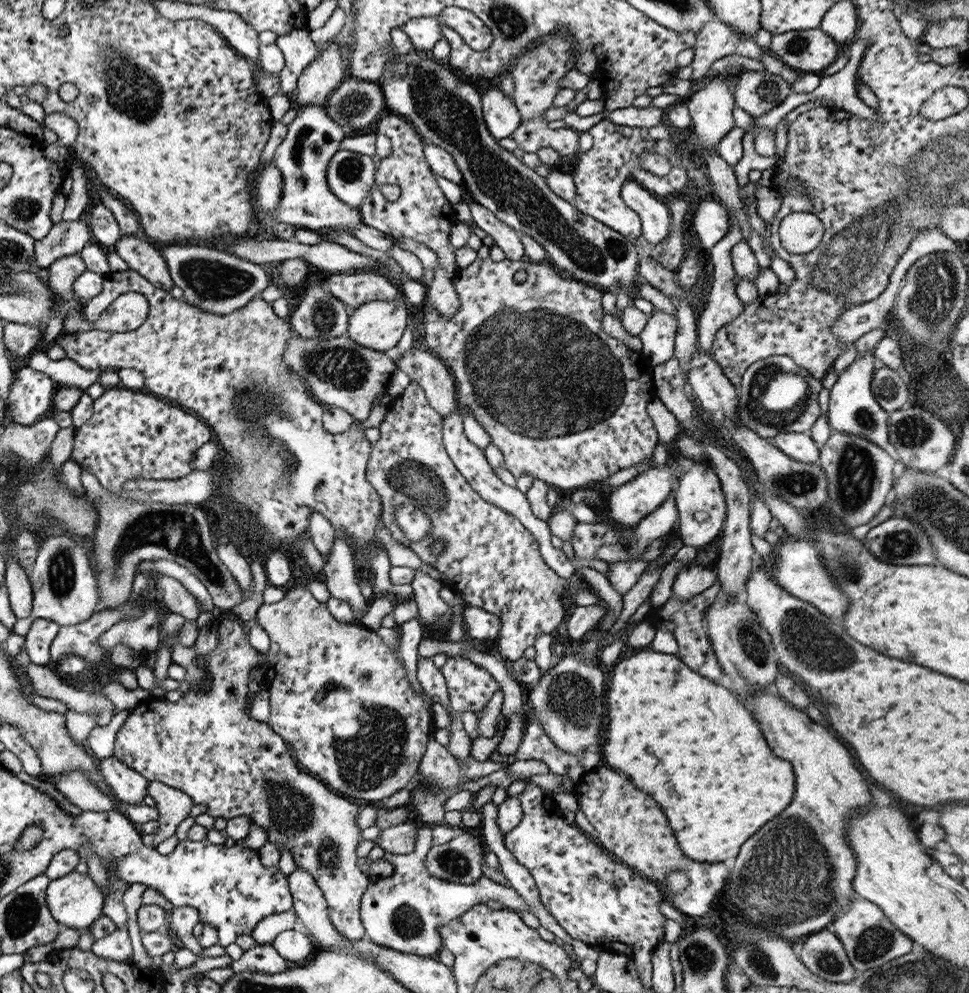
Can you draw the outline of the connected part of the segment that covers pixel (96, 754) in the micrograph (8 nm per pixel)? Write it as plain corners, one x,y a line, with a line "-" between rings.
129,709
115,712
111,716
109,724
105,726
95,725
87,735
85,748
96,760
113,756
113,745
117,729
121,728

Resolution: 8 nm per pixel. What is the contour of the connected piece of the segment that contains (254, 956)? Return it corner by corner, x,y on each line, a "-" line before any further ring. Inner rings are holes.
270,944
259,945
244,950
240,959
231,961
229,968
234,972
263,972
263,974
277,974
285,972
287,968
301,966
303,963
292,965
281,958

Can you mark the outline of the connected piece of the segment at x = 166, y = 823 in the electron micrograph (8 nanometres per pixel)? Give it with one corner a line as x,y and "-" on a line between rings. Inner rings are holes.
157,781
147,783
147,796
153,798
159,812
156,820
158,828
154,834
139,838
143,845
155,848
176,832
177,824
188,816
193,804
185,793

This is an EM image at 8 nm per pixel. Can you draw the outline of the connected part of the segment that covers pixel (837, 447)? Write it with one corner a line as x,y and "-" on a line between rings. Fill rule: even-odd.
831,430
829,438
818,451
819,467
827,479
827,494
822,505
803,514
805,528
843,533
855,526
867,524
883,507
885,496
894,482
891,475
893,459
871,441
835,430

